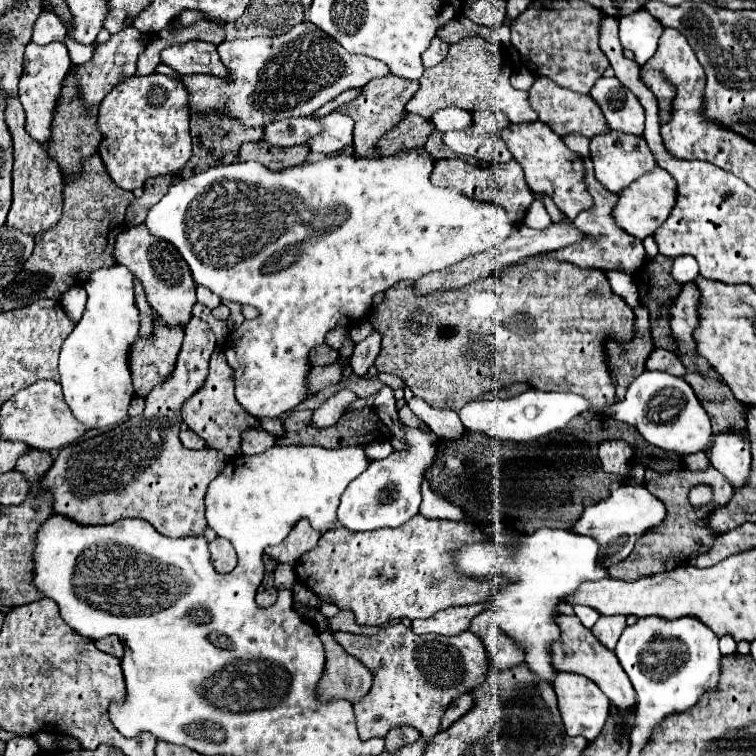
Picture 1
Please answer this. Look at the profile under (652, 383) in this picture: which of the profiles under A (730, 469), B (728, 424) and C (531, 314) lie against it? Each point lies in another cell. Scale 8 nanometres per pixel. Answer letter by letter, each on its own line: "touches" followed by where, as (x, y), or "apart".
A: touches (711, 443)
B: touches (700, 403)
C: touches (611, 407)

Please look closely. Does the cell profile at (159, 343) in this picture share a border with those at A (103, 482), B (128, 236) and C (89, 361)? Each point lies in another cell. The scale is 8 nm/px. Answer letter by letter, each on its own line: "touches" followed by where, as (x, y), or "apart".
A: touches (175, 363)
B: touches (169, 326)
C: touches (128, 366)

